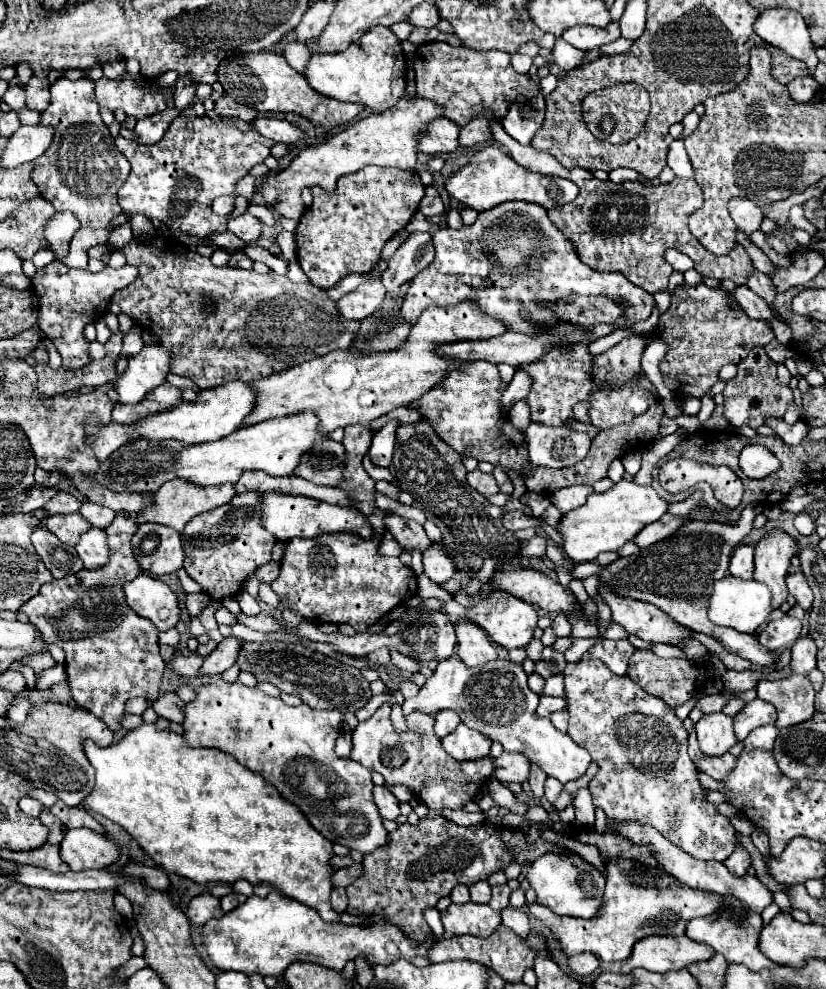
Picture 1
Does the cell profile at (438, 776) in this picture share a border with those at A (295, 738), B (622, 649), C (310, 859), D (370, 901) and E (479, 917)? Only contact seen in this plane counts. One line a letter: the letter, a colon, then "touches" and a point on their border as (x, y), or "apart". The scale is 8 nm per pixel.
A: touches (360, 764)
B: apart
C: apart
D: touches (436, 812)
E: apart

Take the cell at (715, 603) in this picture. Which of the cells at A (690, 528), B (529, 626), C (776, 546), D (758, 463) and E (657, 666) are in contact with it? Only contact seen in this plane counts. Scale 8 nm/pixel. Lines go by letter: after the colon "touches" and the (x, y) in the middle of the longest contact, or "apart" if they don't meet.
A: touches (719, 624)
B: apart
C: touches (768, 588)
D: apart
E: apart

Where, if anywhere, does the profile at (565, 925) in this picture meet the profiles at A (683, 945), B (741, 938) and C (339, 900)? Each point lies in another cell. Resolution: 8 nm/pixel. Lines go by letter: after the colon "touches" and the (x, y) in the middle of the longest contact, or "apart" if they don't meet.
A: touches (649, 936)
B: touches (702, 916)
C: apart

